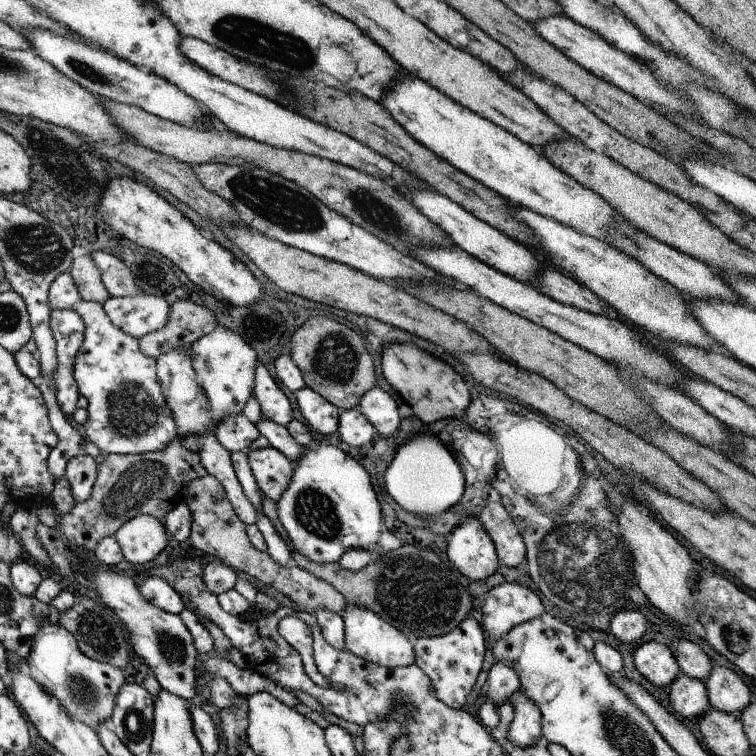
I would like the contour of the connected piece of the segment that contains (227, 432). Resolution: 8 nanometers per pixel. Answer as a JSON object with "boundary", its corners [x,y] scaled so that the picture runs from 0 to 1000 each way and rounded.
{"boundary":[[[320,545],[294,556],[286,563],[284,571],[294,590],[306,599],[320,599],[323,593],[328,593],[344,577],[344,567]]]}

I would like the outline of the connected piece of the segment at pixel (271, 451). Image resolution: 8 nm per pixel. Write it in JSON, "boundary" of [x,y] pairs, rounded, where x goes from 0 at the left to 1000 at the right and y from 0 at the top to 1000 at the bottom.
{"boundary":[[[358,589],[327,602],[341,646],[354,660],[368,664],[388,635],[388,610]]]}

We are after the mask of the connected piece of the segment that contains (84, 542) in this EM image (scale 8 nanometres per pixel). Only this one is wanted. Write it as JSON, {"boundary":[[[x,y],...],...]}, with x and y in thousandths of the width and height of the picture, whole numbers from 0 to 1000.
{"boundary":[[[235,575],[217,595],[183,601],[143,599],[138,602],[138,610],[132,614],[132,626],[128,628],[123,655],[111,664],[103,663],[90,680],[79,681],[77,701],[90,714],[93,726],[120,731],[136,712],[148,710],[161,693],[183,680],[196,680],[214,688],[225,675],[245,664],[249,640],[270,630],[275,630],[275,624],[267,616],[265,603],[259,598],[246,595]]]}

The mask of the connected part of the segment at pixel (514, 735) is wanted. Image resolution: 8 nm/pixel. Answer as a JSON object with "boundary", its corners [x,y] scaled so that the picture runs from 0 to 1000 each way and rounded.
{"boundary":[[[688,913],[677,915],[669,930],[677,931],[680,937],[680,952],[673,960],[673,979],[688,989],[705,988],[712,979],[718,976],[716,970],[717,944],[712,934],[698,926]]]}

